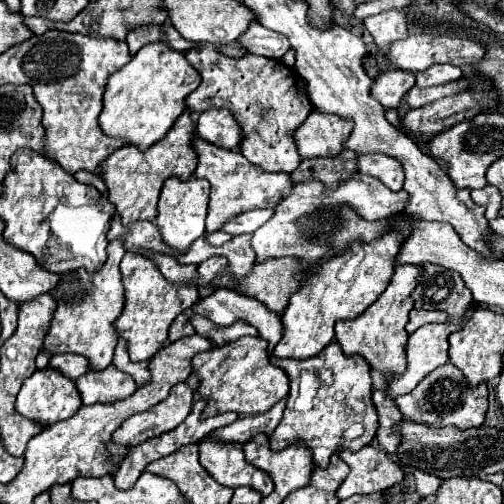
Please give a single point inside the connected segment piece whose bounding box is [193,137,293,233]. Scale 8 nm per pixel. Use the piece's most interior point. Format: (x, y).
(236, 185)

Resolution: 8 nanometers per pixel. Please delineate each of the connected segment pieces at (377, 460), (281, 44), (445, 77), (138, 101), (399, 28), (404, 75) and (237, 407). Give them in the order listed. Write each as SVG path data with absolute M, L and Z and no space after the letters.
M363 447L361 451L343 451L339 457L349 465L351 473L337 489L337 497L343 501L357 493L377 493L403 481L405 473L400 465L389 459L385 451Z
M251 21L247 31L237 39L237 43L247 53L263 55L269 59L281 59L291 49L289 39L285 35L263 27L259 21Z
M439 65L439 67L429 67L427 71L417 73L417 85L419 87L433 87L433 85L445 85L451 81L457 81L461 77L461 69L453 65Z
M149 43L109 77L103 95L103 111L99 115L99 127L105 135L123 139L137 145L141 151L159 141L185 111L183 99L199 87L199 73L187 63L183 53L169 49L163 43Z
M389 9L389 11L381 11L377 15L371 15L371 17L363 19L363 25L373 35L375 43L379 45L379 49L383 53L387 53L389 43L407 37L407 25L409 25L409 21L407 21L405 11L401 11L401 9Z
M391 69L385 73L379 73L373 81L371 95L383 105L383 107L397 107L401 97L415 85L415 75L411 71Z
M243 337L237 343L215 347L207 353L195 355L191 363L199 381L195 393L207 403L203 419L225 411L233 411L237 415L267 413L277 401L289 395L289 379L283 369L271 365L267 357L267 341L261 337Z

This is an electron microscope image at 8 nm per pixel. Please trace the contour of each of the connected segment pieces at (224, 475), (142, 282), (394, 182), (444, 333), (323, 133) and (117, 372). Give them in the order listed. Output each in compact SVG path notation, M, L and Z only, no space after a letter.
M205 437L199 443L199 463L225 487L237 489L245 485L259 491L263 497L273 491L271 477L247 465L241 447L223 447L223 443L215 443L215 439Z
M125 253L121 261L121 275L125 287L125 307L113 327L117 337L127 341L127 351L133 361L149 361L165 345L173 319L193 307L193 303L199 299L199 291L197 287L175 287L173 283L167 283L159 275L155 263L137 253Z
M381 153L361 155L361 159L359 159L359 173L365 173L365 175L371 175L371 177L379 179L391 191L403 189L405 173L403 173L403 165L395 157L381 155Z
M465 321L461 325L455 325L455 323L429 323L429 325L423 325L417 331L413 331L409 335L409 341L407 341L407 371L403 375L399 375L399 379L395 379L395 383L391 383L391 387L387 387L389 397L395 399L399 395L409 393L433 369L445 365L447 363L447 339L453 331L463 329L463 325L465 325Z
M311 111L305 123L295 131L299 155L305 157L333 157L339 155L349 137L353 121L323 111Z
M109 365L103 373L101 371L85 373L75 383L77 383L77 389L79 389L85 405L111 403L121 397L133 395L137 389L135 379L127 373L123 373L121 369L117 369L115 365Z

